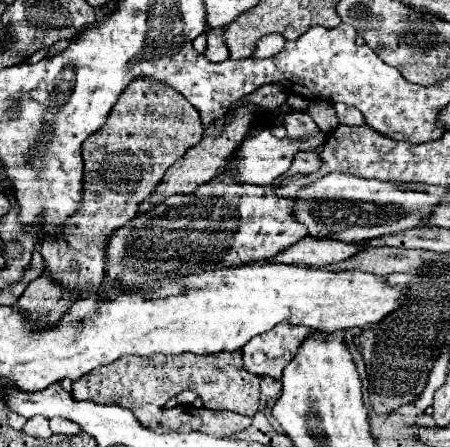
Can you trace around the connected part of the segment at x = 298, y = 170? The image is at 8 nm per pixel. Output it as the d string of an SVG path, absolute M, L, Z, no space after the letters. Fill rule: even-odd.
M305 151L305 153L299 153L295 163L291 165L291 169L281 177L277 179L275 183L283 181L283 179L291 179L291 175L309 175L311 171L317 171L319 169L319 157L315 151Z

